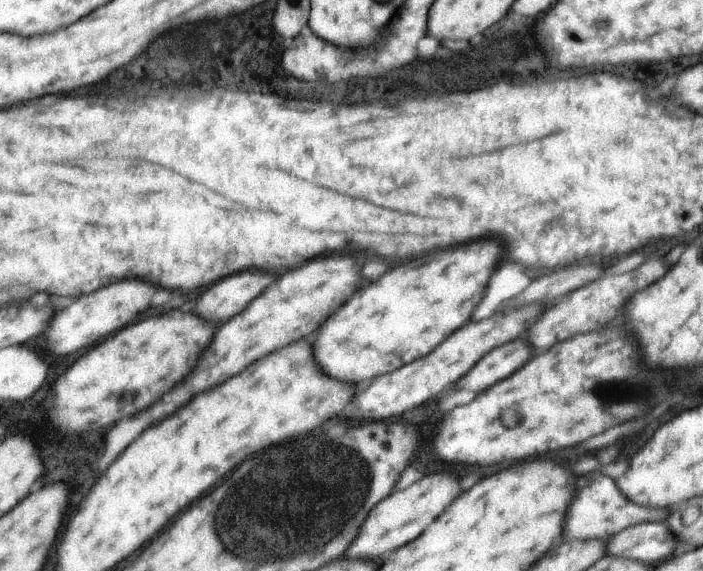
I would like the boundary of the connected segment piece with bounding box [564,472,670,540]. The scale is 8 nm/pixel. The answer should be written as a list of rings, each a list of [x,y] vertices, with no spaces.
[[[596,472],[596,478],[590,486],[578,490],[574,504],[568,510],[566,518],[566,532],[564,538],[576,540],[607,539],[627,528],[640,523],[664,521],[669,516],[670,509],[653,509],[649,506],[639,505],[629,501],[617,487],[617,484],[608,476]]]

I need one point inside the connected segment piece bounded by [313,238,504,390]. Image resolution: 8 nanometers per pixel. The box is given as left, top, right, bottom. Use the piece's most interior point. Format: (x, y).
(404, 315)

